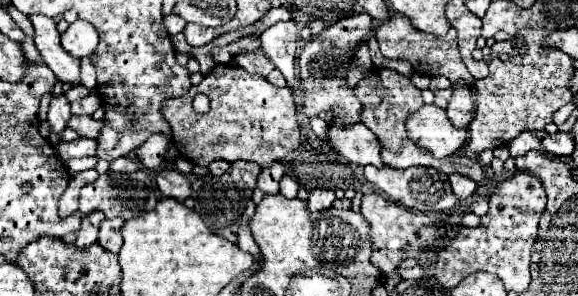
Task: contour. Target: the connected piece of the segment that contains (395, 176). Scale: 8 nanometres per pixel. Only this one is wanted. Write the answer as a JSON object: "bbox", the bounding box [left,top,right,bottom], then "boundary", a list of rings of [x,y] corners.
{"bbox":[365,165,457,213],"boundary":[[[367,165],[365,167],[365,177],[369,183],[373,183],[377,189],[381,189],[383,193],[387,193],[393,201],[399,201],[401,205],[409,207],[409,209],[417,209],[423,213],[429,211],[445,211],[451,209],[457,203],[457,197],[453,195],[447,175],[439,173],[437,169],[431,167],[411,167],[411,169],[377,169]]]}

